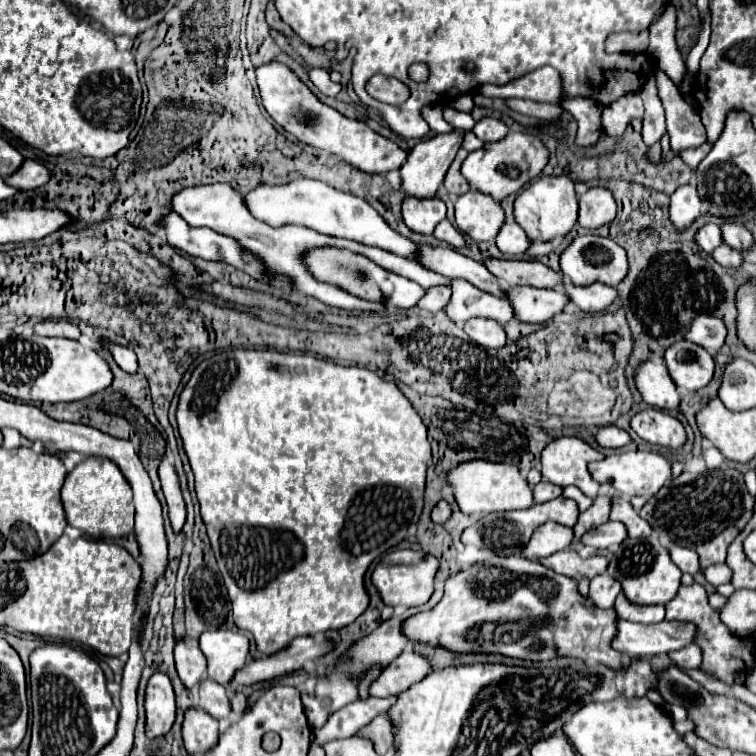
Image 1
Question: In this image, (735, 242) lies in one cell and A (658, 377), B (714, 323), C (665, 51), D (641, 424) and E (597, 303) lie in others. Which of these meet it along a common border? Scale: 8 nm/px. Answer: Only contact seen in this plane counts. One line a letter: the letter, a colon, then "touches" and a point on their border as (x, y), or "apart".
A: apart
B: apart
C: apart
D: apart
E: apart

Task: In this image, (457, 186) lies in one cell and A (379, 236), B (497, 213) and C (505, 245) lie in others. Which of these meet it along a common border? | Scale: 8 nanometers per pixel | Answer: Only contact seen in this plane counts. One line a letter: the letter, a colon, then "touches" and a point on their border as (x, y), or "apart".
A: apart
B: touches (463, 193)
C: apart

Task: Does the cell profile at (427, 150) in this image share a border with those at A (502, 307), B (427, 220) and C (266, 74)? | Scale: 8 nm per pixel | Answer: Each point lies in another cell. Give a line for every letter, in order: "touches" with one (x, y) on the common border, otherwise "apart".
A: apart
B: touches (421, 196)
C: touches (404, 160)

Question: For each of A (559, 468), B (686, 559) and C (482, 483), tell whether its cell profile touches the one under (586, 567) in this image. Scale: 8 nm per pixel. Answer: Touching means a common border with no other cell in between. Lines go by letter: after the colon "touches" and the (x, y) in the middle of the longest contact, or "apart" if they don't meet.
A: apart
B: apart
C: apart

